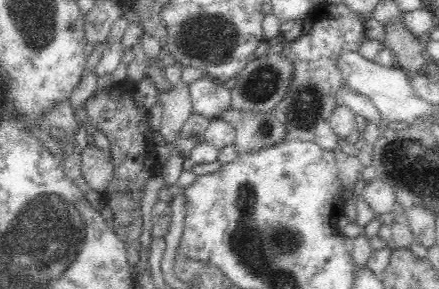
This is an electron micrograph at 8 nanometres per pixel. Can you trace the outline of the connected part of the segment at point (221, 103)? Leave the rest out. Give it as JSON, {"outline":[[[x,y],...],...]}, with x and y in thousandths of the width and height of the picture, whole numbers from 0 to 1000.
{"outline":[[[460,266],[428,287],[440,384],[490,408],[526,367],[526,308],[508,284]]]}

